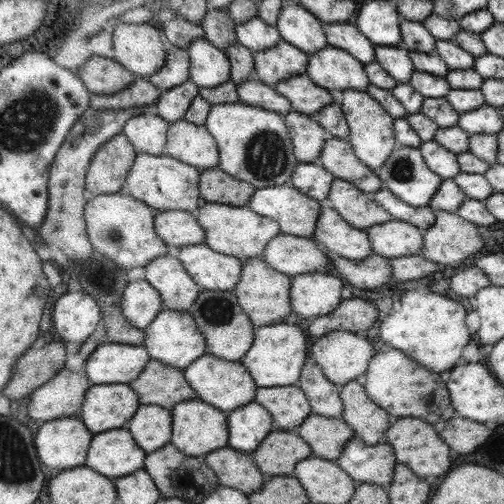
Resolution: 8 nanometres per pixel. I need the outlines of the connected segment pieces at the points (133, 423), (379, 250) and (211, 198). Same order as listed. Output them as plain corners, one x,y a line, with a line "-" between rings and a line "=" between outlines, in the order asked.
152,404
139,405
125,428
135,444
149,453
169,443
171,422
170,409
=
389,220
381,224
374,224
365,229
372,252
387,258
417,255
422,248
423,231
412,224
=
219,168
203,169
199,174
198,194
205,202
243,207
255,191
252,184
236,180

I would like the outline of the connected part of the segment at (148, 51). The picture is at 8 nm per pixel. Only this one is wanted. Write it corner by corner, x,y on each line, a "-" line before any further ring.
117,22
112,30
112,46
112,58
137,77
151,76
165,61
159,30
146,22

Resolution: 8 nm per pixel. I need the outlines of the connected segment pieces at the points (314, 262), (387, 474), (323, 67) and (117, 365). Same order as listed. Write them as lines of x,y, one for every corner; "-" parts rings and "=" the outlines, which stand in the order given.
276,234
267,241
260,258
273,270
297,276
299,273
323,271
328,255
319,250
313,238
=
355,436
344,444
335,463
357,483
369,482
377,486
388,486
393,480
393,466
397,464
389,444
367,446
=
331,45
309,54
306,75
328,91
351,88
363,92
370,85
363,63
=
105,342
89,354
84,361
84,374
89,384
128,384
149,362
149,354
143,346

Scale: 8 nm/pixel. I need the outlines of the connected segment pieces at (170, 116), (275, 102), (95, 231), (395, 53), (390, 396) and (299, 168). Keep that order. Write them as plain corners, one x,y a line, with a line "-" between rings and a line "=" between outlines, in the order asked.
189,79
174,86
173,88
161,91
156,100
157,115
171,124
183,119
193,97
198,95
199,87
=
243,79
236,84
238,100
252,107
263,108
279,115
287,115
292,109
287,98
275,92
261,81
=
121,192
98,194
89,199
84,206
86,234
91,247
117,268
128,271
136,266
145,266
154,258
167,253
163,240
155,234
154,216
157,210
=
374,45
374,56
391,78
398,82
407,83
414,71
414,66
409,58
409,51
400,46
=
390,349
386,352
375,352
369,361
365,372
364,390
365,394
387,414
389,418
413,416
421,418
429,424
437,420
449,420
453,416
453,408
449,402
445,382
441,380
439,374
425,370
423,366
413,359
407,358
397,349
=
317,162
297,163
291,172
289,184
309,198
325,203
333,180
334,177

